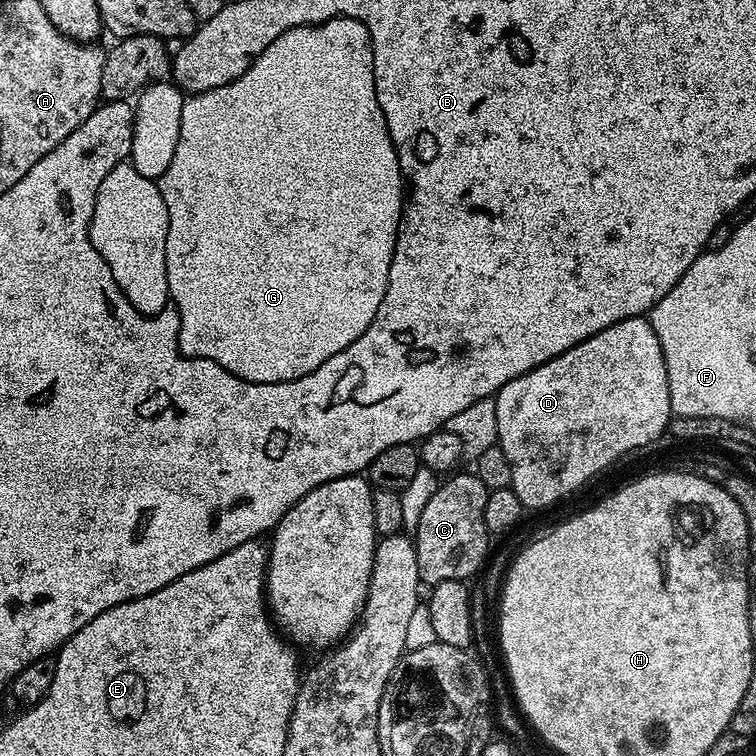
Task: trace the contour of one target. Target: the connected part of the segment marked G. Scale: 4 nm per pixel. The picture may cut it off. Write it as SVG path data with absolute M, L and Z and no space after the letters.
M336 16L321 24L291 28L286 34L278 34L278 38L274 38L274 42L270 42L270 46L266 46L234 82L189 95L182 106L174 158L158 179L158 185L169 211L166 282L171 307L180 319L178 346L183 356L218 362L218 366L251 384L277 384L297 380L318 370L322 362L346 350L350 342L358 342L358 338L366 334L366 326L374 322L378 306L382 306L396 235L400 233L406 211L406 181L382 106L378 106L374 54L366 26L349 16Z

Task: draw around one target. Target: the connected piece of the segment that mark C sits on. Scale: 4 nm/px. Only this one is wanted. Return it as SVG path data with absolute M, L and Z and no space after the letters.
M464 471L449 475L445 484L437 486L436 493L425 502L416 520L414 539L418 554L418 574L428 586L451 580L471 581L471 576L480 567L485 567L490 556L490 533L484 521L486 498L490 490L471 471Z

